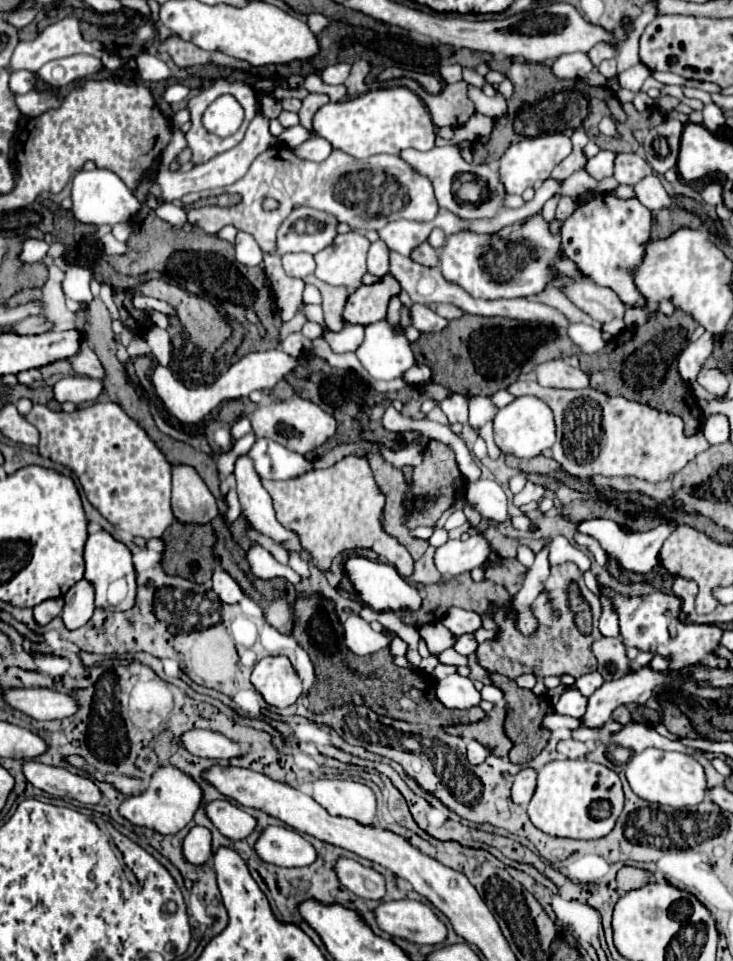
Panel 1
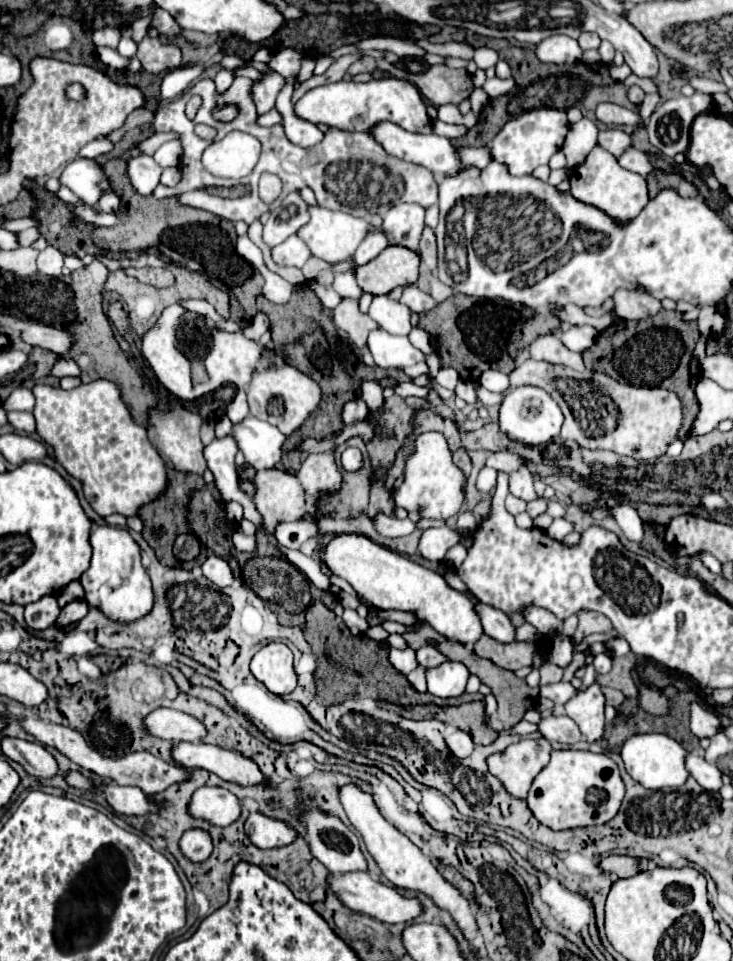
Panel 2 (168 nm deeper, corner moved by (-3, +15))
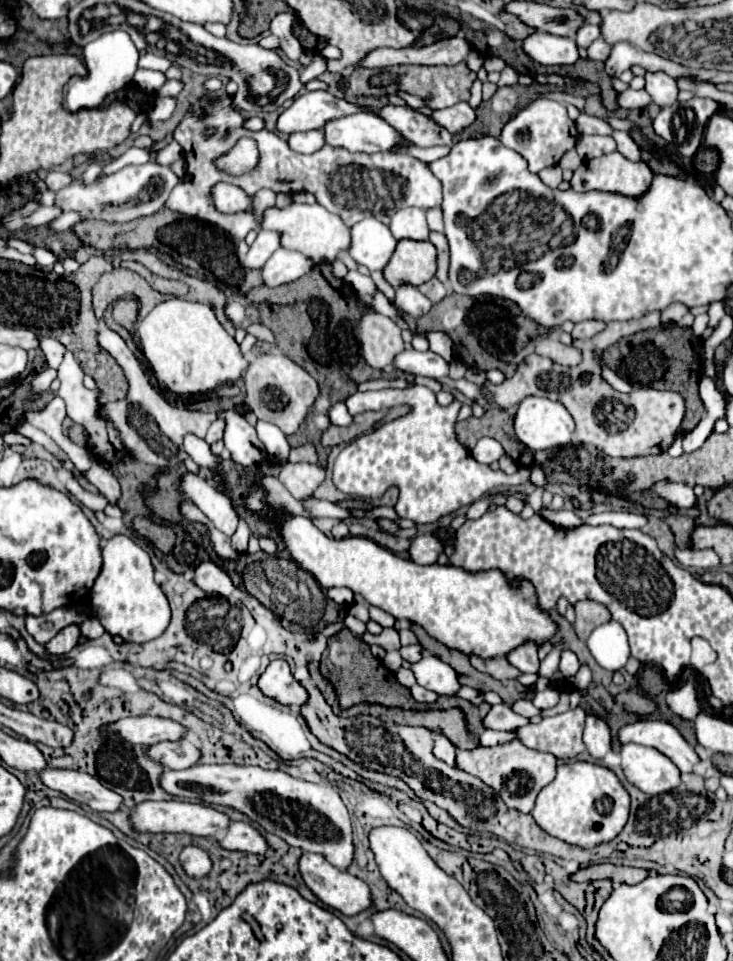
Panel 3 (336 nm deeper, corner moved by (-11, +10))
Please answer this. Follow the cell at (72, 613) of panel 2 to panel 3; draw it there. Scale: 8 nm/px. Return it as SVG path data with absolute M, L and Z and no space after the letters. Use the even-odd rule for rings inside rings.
M68 625L52 641L46 643L46 651L52 655L64 655L78 643L78 639L80 639L80 627Z

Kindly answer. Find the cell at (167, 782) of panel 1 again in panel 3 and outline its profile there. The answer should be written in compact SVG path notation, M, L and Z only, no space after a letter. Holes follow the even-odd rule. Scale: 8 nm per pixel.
M44 769L44 773L38 777L46 787L56 789L72 801L88 805L94 811L118 811L124 805L122 795L104 787L96 777L82 771Z

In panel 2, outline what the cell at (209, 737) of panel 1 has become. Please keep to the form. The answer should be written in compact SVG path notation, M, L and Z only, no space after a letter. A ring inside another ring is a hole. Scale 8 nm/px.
M156 708L144 718L144 728L150 736L172 740L172 742L194 742L202 740L206 734L206 728L202 722L198 722L194 716L188 716L184 712L172 710L172 708Z

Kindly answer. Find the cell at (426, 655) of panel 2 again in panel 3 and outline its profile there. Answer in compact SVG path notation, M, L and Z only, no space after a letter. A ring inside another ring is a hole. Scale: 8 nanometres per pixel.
M416 643L416 645L408 645L408 647L402 647L400 649L400 655L408 661L408 663L418 663L422 659L422 645Z

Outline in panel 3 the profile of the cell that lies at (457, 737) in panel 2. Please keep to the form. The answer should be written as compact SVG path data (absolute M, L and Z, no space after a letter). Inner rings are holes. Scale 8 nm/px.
M438 735L436 745L434 745L434 753L436 757L440 757L442 761L446 761L448 765L456 763L456 755L458 755L458 747L444 735Z

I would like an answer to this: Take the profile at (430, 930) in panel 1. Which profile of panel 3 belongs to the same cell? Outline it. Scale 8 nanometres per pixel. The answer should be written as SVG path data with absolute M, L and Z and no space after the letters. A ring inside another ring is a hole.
M304 853L302 859L300 859L300 873L304 877L304 883L318 895L318 899L340 911L342 915L358 915L366 909L372 907L372 893L370 893L370 887L356 875L350 875L350 873L340 873L340 869L336 869L332 863L328 863L326 857L322 855L314 855L314 853Z

